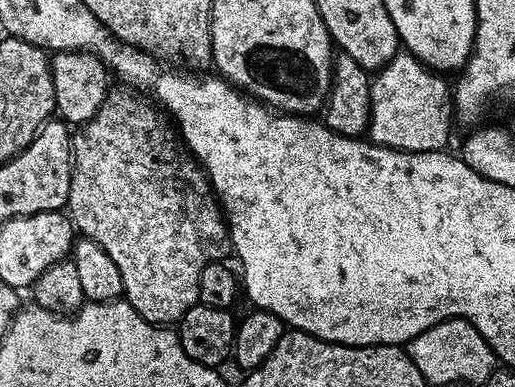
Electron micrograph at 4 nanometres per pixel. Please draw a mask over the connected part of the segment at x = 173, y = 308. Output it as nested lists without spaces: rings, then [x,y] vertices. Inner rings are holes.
[[[130,86],[121,87],[122,88],[111,87],[109,91],[107,91],[100,110],[96,110],[94,117],[89,120],[88,123],[81,125],[81,127],[73,133],[68,215],[75,229],[77,229],[85,239],[96,242],[96,246],[100,246],[100,250],[104,250],[108,254],[108,258],[112,258],[112,262],[116,262],[116,266],[120,269],[120,278],[124,278],[122,291],[126,303],[132,305],[149,324],[170,326],[181,320],[182,315],[185,314],[193,304],[198,303],[200,270],[204,270],[204,266],[221,261],[223,257],[225,257],[222,255],[228,252],[228,225],[222,215],[222,209],[211,189],[210,181],[206,173],[203,172],[201,164],[190,155],[190,151],[188,151],[185,144],[182,143],[175,125],[171,123],[149,99],[146,101],[145,98],[142,97],[145,95],[143,95],[141,91],[135,90]]]

